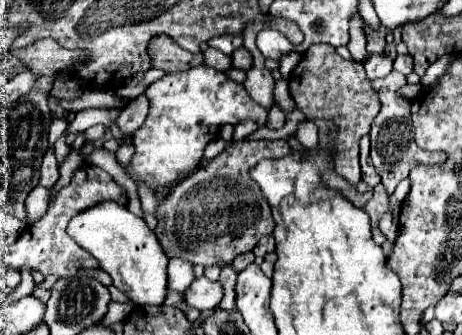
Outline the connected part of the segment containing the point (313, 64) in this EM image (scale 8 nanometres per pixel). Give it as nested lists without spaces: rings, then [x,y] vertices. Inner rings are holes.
[[[328,44],[310,46],[298,66],[290,74],[290,94],[296,106],[304,112],[308,120],[312,120],[318,130],[320,138],[326,138],[326,122],[334,120],[338,126],[336,138],[336,174],[346,178],[352,186],[360,182],[360,162],[358,162],[358,142],[364,134],[370,132],[370,124],[380,110],[378,94],[372,90],[370,80],[364,74],[360,62],[344,60],[336,54],[336,50]]]

